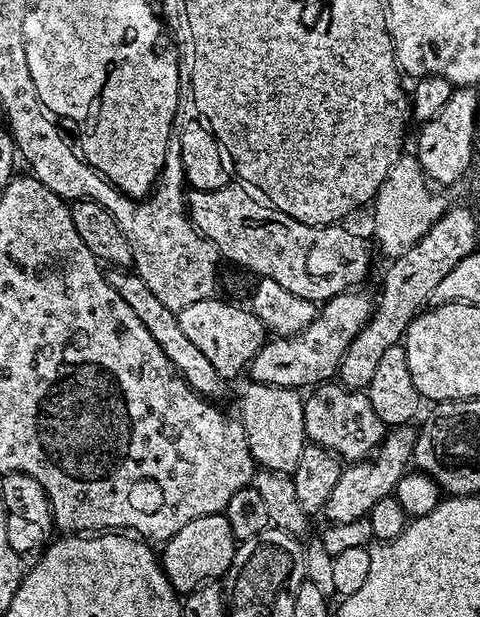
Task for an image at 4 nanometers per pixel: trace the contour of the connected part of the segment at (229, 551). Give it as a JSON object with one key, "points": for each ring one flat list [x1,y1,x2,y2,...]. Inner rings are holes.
{"points":[[224,513,203,515,199,519,191,519,187,527,179,527,177,534,170,541,164,542,162,549,165,550,159,553,161,568,178,594,184,595,192,589,198,589,200,585,224,578,229,572,238,544]]}

